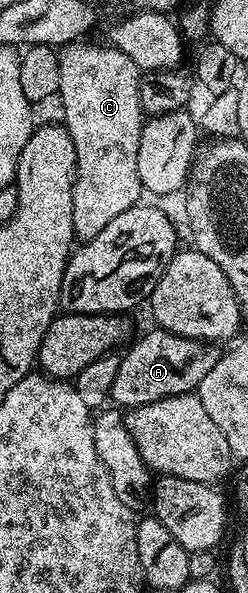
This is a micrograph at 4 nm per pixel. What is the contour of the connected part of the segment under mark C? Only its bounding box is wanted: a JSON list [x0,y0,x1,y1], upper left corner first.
[58,41,146,240]

